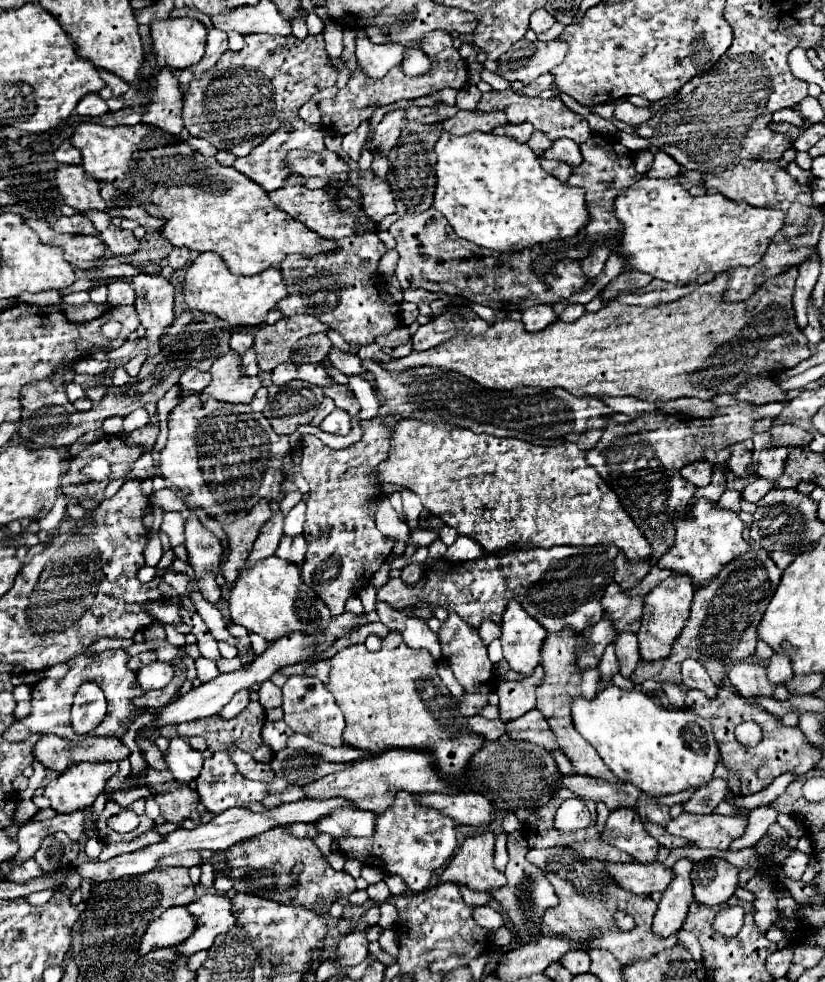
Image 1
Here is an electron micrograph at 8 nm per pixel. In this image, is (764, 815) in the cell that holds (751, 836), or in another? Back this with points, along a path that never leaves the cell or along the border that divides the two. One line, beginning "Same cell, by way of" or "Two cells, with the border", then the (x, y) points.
Same cell, by way of (760, 826)

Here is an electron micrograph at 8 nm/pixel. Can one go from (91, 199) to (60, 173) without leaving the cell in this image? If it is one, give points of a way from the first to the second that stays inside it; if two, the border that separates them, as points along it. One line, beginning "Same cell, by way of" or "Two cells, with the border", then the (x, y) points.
Same cell, by way of (88, 193)

